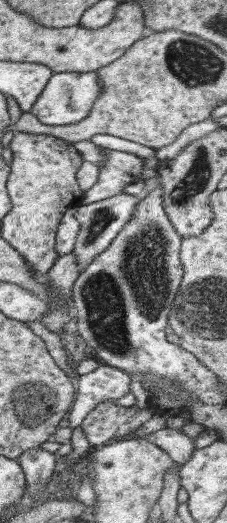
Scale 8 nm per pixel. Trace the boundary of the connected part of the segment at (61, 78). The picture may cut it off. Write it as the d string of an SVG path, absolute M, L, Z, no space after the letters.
M96 71L53 73L30 107L30 113L41 124L60 126L76 124L84 119L93 100L100 94Z

